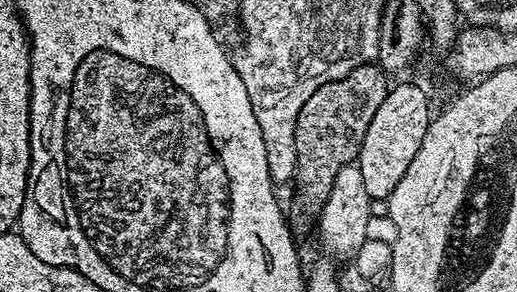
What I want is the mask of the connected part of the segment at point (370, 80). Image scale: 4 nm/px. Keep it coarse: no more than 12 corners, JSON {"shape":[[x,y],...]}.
{"shape":[[379,63],[318,86],[294,126],[286,219],[313,231],[386,98]]}

